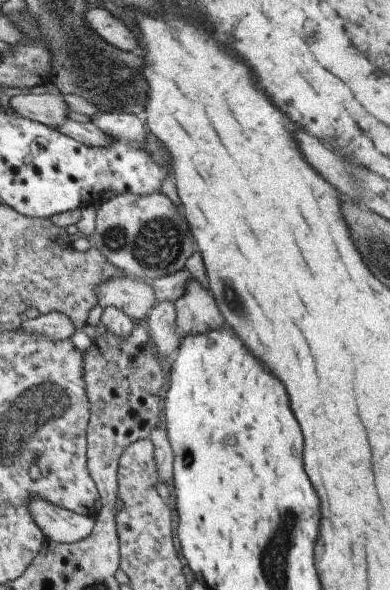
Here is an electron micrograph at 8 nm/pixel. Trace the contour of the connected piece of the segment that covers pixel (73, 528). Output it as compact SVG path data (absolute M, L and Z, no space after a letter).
M32 496L27 506L45 538L57 542L74 543L86 539L95 524L92 515L75 514L38 496Z

